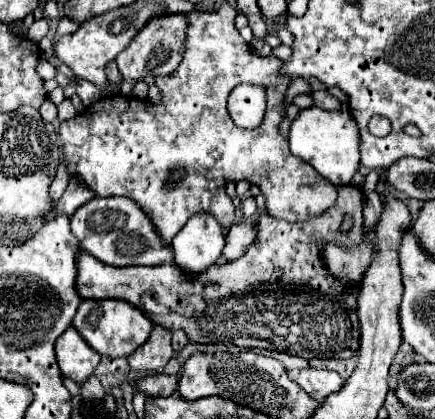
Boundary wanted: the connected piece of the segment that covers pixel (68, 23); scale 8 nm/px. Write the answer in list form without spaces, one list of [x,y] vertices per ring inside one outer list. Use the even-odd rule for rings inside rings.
[[[63,16],[61,20],[59,20],[59,26],[57,26],[57,34],[55,34],[55,38],[53,38],[53,44],[57,44],[59,42],[59,38],[61,36],[65,36],[65,34],[73,34],[75,30],[77,30],[77,22],[73,22],[73,20],[69,20],[67,16]]]

